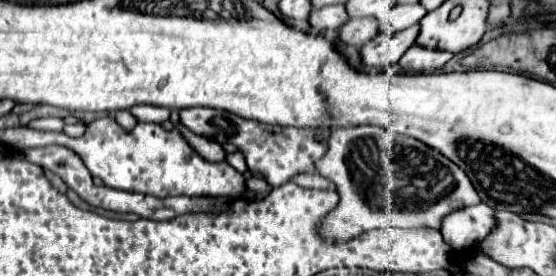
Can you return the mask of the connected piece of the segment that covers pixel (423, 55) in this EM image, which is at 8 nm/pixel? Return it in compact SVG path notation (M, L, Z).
M413 45L403 59L399 61L401 65L407 63L411 69L407 69L407 65L403 65L403 71L411 71L411 73L433 73L439 71L449 59L453 57L453 53L447 51L437 51L437 49L423 49Z

